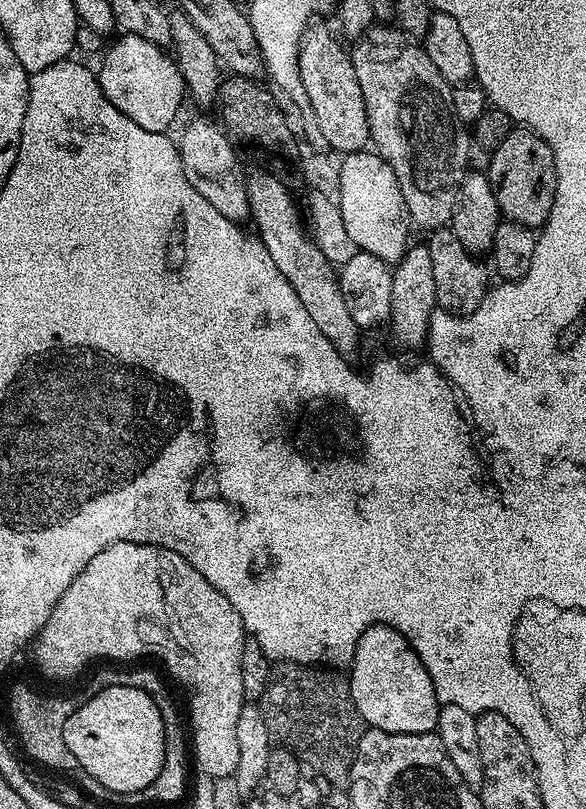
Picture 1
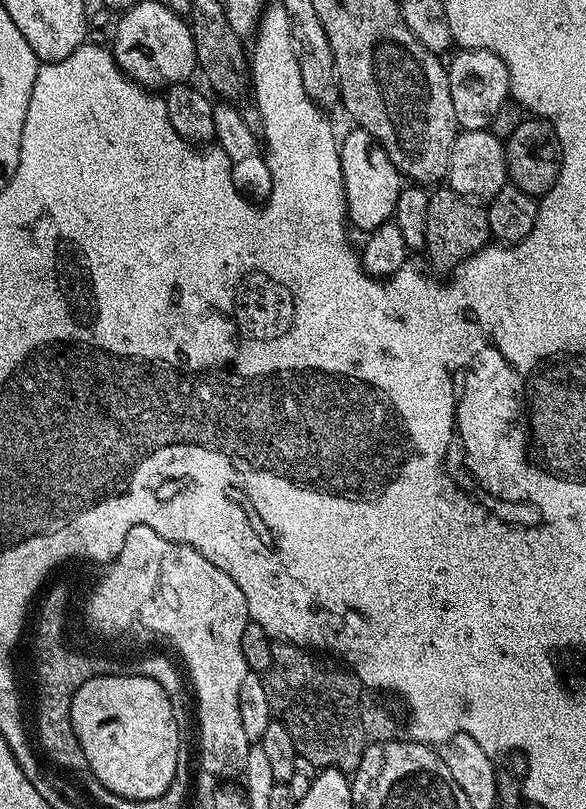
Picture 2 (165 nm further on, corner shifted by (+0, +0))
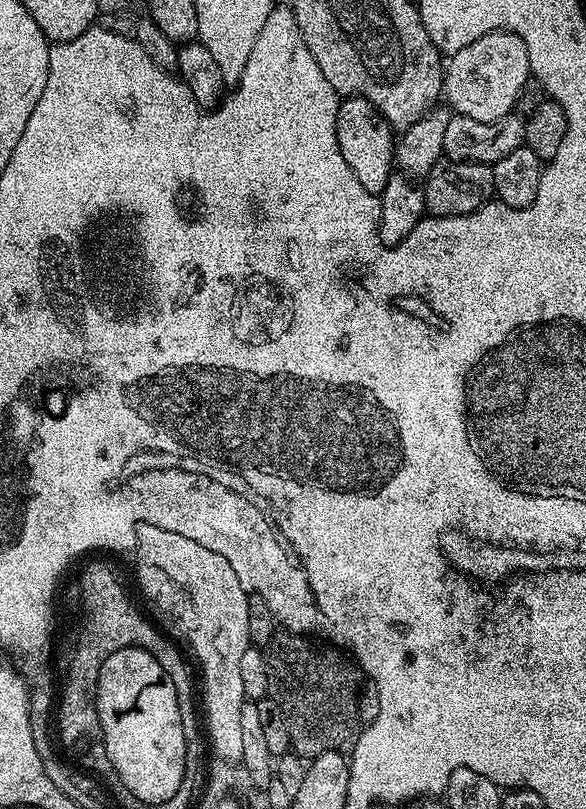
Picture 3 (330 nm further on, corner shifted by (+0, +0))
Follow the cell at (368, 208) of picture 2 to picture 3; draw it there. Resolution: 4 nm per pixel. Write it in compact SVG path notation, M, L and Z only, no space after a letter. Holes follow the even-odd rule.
M345 96L340 100L338 114L334 118L334 131L338 138L340 156L346 158L346 166L354 170L354 178L358 178L358 182L362 182L366 190L377 194L383 192L386 182L394 175L394 129L386 117L373 104L366 102L366 98Z

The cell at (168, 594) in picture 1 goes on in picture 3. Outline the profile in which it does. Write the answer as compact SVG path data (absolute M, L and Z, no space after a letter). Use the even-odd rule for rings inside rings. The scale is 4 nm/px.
M137 524L134 528L134 553L136 552L136 580L140 588L165 612L176 619L178 627L184 631L200 668L204 671L204 706L202 702L202 720L208 723L206 740L212 743L217 761L240 764L242 758L242 706L246 697L242 690L242 678L239 676L242 654L250 647L248 638L249 593L242 586L238 574L230 570L230 562L206 546L198 546L194 538L182 538L180 532L162 530L157 524Z

